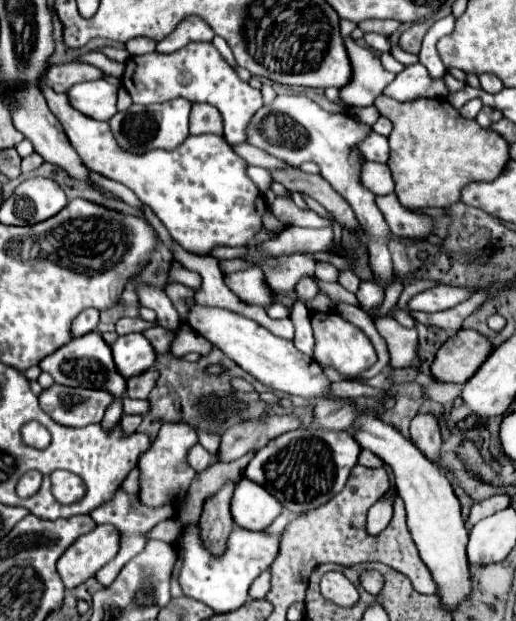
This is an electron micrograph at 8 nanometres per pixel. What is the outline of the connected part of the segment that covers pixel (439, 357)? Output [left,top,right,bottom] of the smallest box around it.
[430,331,492,385]

